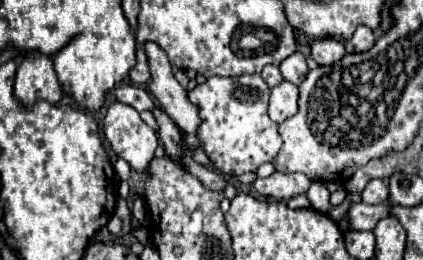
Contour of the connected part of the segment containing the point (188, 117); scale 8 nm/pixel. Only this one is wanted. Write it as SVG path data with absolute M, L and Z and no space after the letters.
M147 42L147 44L145 44L145 52L147 52L147 58L149 58L149 68L151 68L149 90L151 90L151 94L159 100L161 108L163 108L163 110L171 116L171 120L179 126L183 156L191 158L193 152L195 152L197 148L201 148L199 138L197 138L197 130L199 130L199 108L195 108L195 104L191 104L191 100L187 100L187 90L175 80L173 70L171 70L171 64L169 64L165 52L163 52L157 44L153 44L153 42Z

